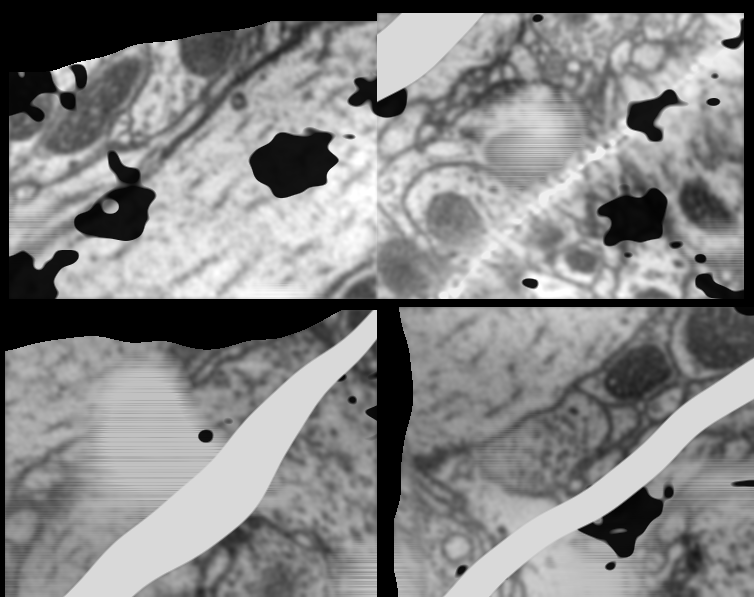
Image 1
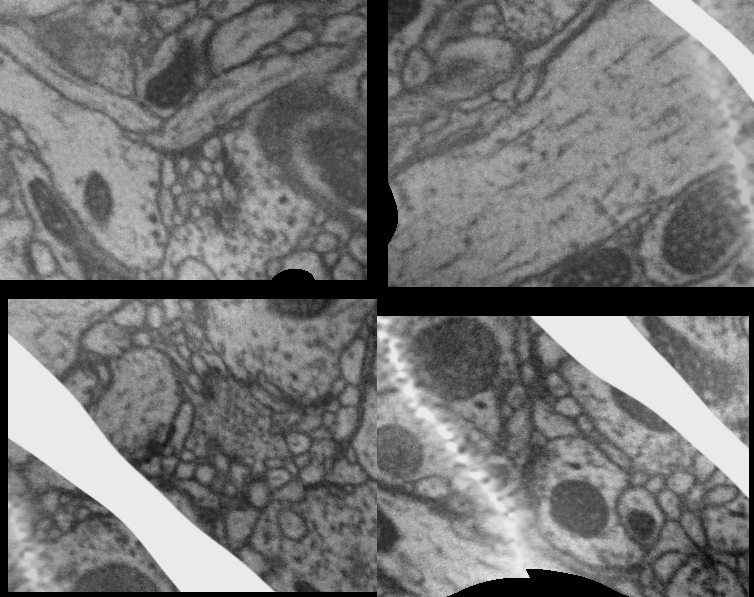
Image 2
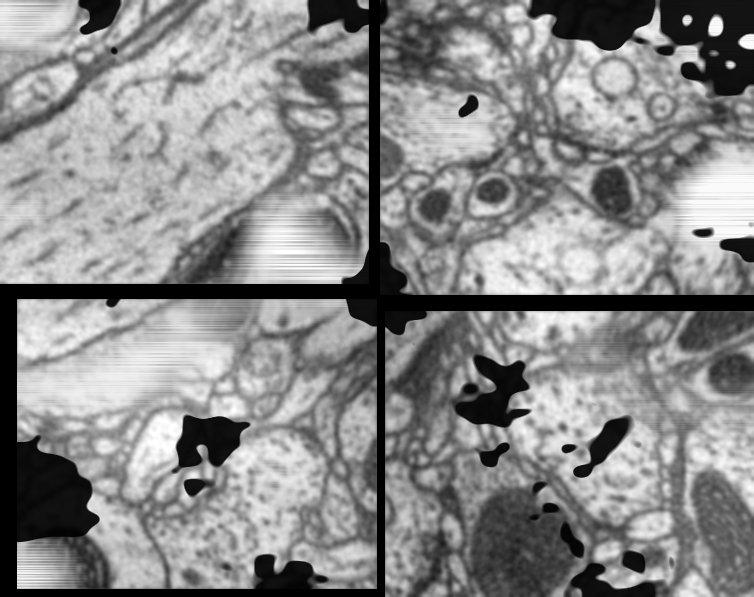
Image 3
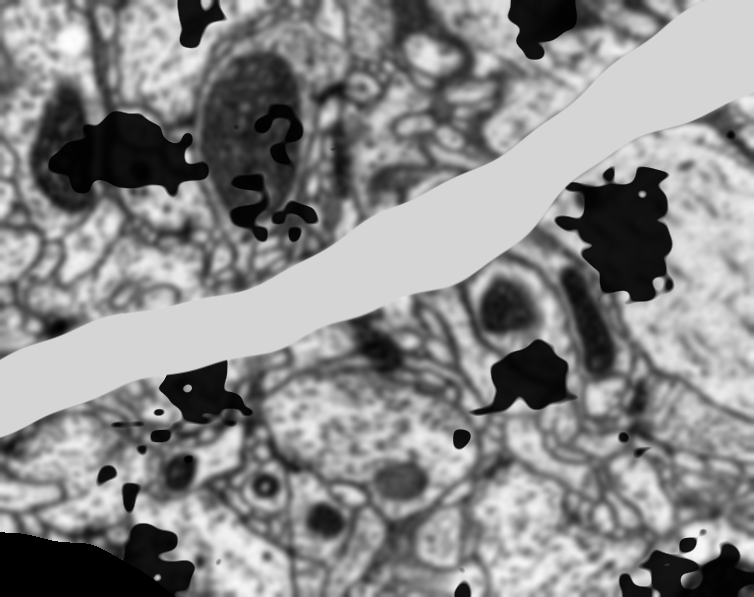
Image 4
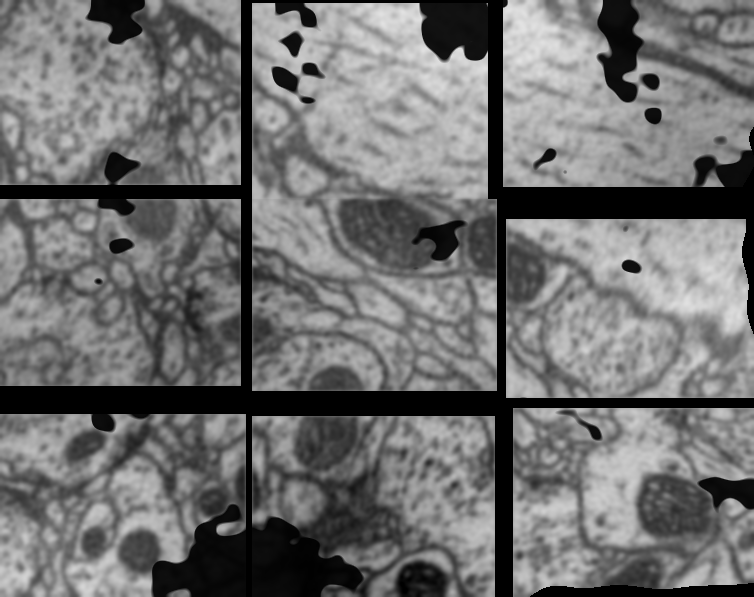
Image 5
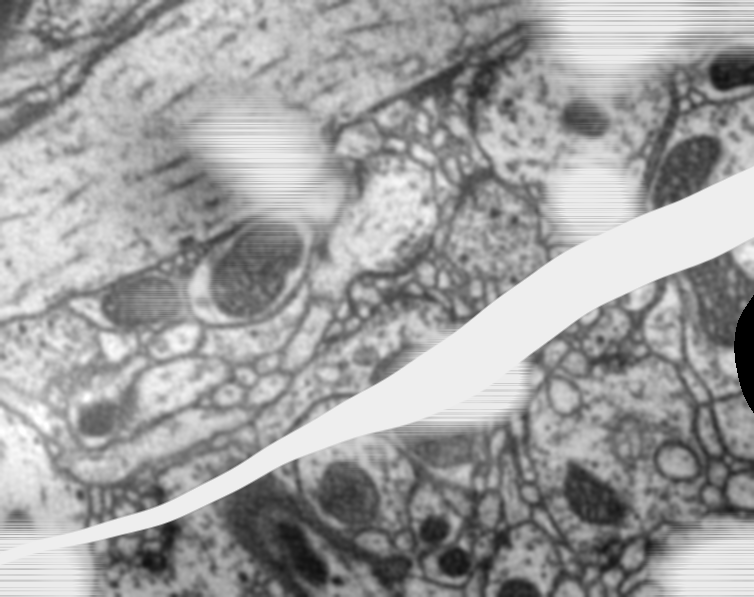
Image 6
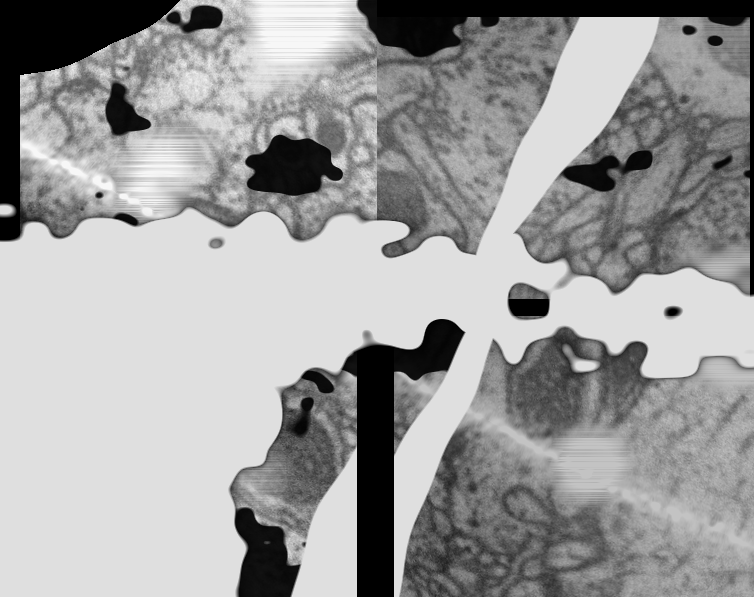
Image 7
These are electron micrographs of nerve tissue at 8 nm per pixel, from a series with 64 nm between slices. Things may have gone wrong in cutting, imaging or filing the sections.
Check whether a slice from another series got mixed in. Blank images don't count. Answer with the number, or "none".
none

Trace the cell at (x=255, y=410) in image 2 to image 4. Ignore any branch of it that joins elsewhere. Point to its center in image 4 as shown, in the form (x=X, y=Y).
(x=248, y=141)

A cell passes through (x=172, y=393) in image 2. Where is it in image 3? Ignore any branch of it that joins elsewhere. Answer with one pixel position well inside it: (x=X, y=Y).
(x=390, y=562)

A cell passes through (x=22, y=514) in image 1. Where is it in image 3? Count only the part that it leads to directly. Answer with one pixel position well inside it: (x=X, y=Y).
(x=325, y=164)

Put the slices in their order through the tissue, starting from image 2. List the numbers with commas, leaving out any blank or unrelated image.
2, 6, 1, 5, 7, 3, 4

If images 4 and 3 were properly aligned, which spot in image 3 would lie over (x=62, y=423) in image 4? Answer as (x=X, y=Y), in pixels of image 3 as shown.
(x=745, y=145)

